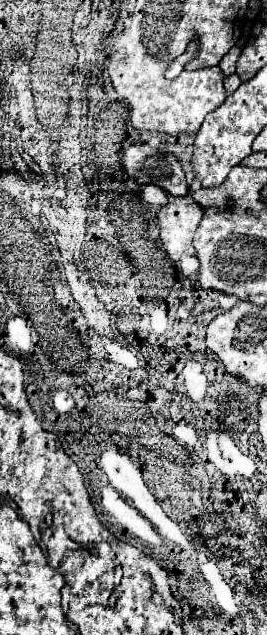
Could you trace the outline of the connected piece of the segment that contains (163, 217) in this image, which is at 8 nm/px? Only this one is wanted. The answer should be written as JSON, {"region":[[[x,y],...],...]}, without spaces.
{"region":[[[190,194],[186,196],[170,196],[170,202],[160,210],[160,228],[162,238],[178,238],[192,236],[202,220],[202,208],[194,202]]]}

